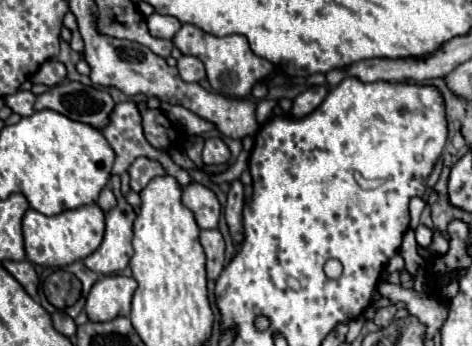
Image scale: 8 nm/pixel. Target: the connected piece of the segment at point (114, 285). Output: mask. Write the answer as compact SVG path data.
M103 276L87 296L85 312L91 322L105 322L117 316L129 316L131 296L137 282L127 276Z

